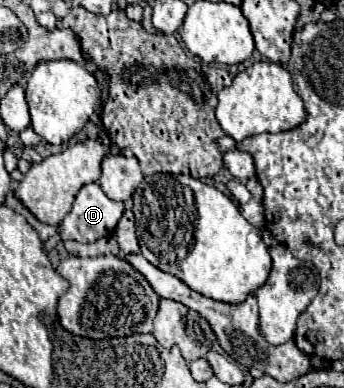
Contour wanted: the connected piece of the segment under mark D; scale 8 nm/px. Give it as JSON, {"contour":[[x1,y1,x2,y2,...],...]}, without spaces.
{"contour":[[85,184,75,196,73,210,61,222,61,240,95,242,103,236,111,236,121,214,121,202,107,198,99,184]]}

